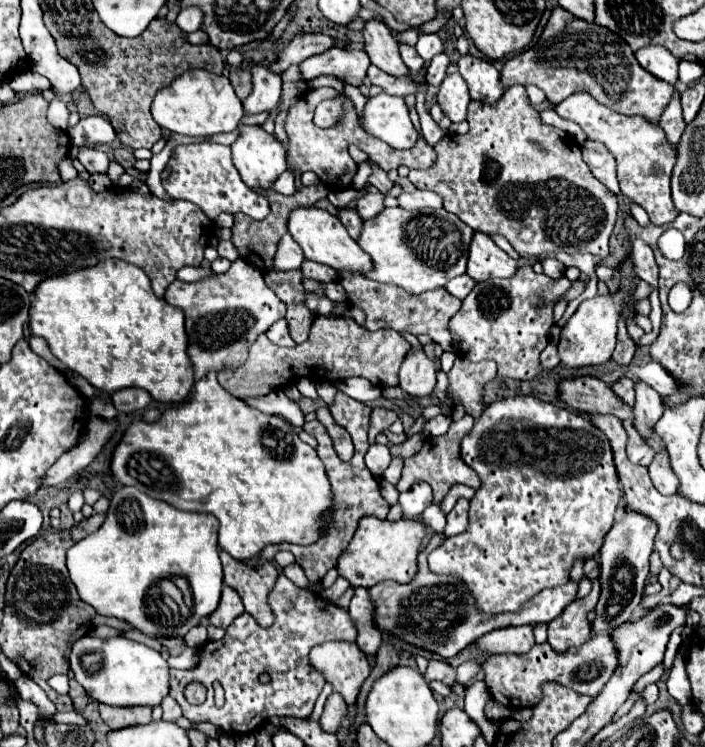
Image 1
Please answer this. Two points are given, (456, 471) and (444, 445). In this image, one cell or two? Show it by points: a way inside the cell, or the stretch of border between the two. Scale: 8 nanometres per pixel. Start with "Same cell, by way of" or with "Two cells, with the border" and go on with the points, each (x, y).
Same cell, by way of (445, 463)

